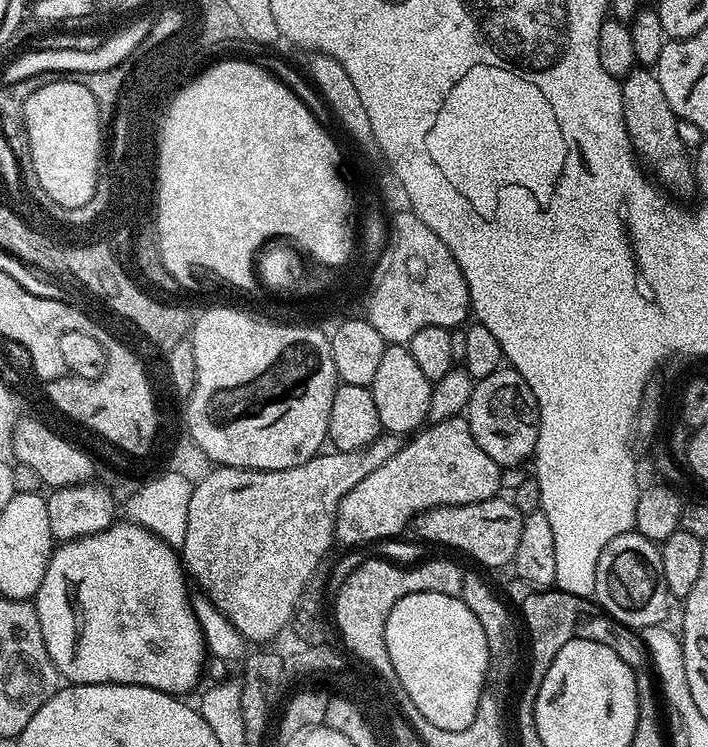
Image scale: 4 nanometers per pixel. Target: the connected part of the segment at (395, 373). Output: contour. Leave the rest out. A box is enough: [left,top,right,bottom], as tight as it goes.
[370,347,433,437]

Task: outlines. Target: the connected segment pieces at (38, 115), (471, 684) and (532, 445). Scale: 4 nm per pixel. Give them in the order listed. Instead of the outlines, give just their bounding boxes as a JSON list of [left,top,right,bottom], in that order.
[[24,78,102,210],[384,592,488,728],[466,366,540,470]]

